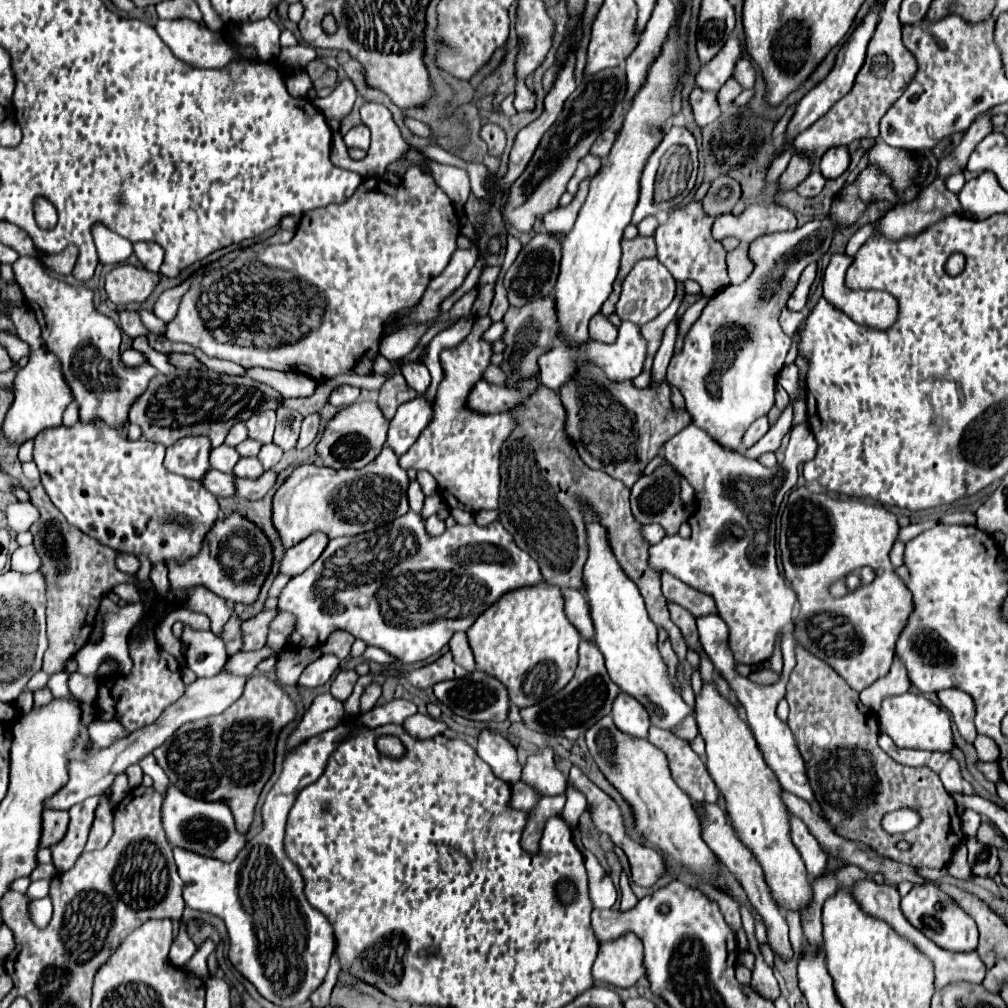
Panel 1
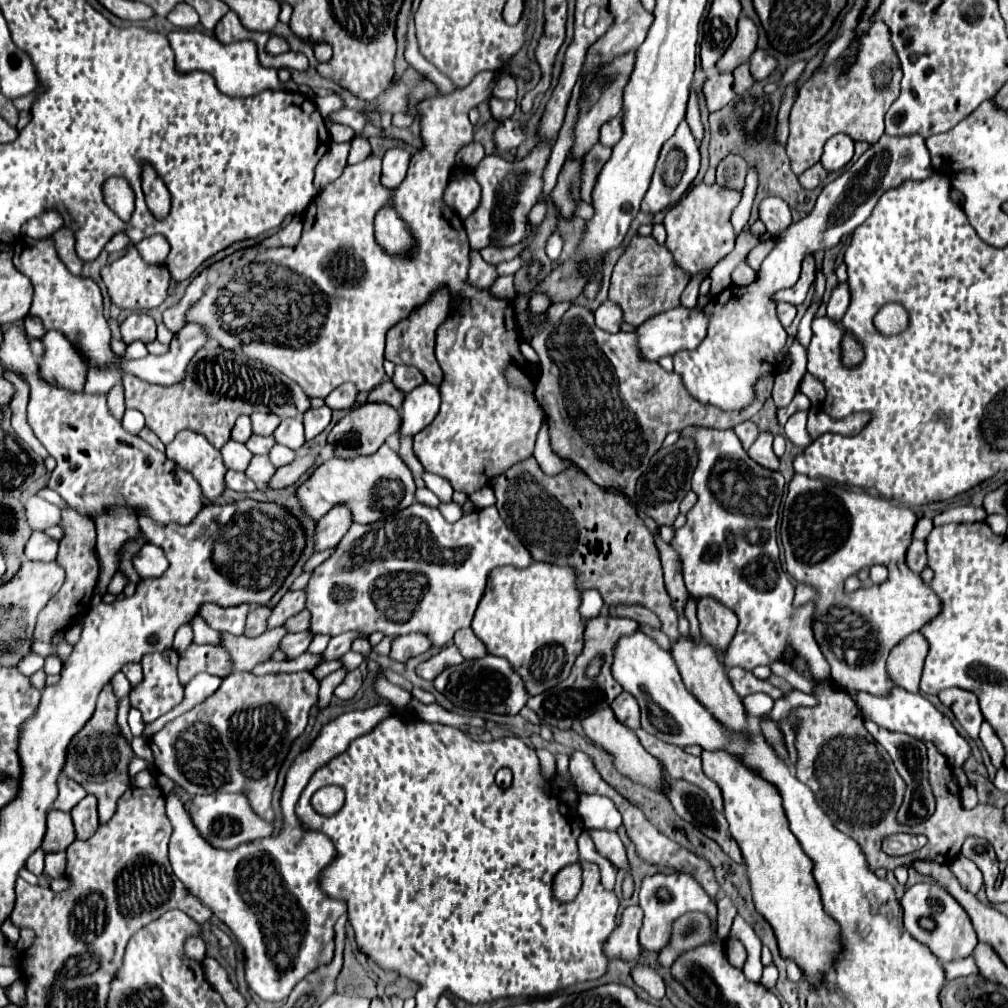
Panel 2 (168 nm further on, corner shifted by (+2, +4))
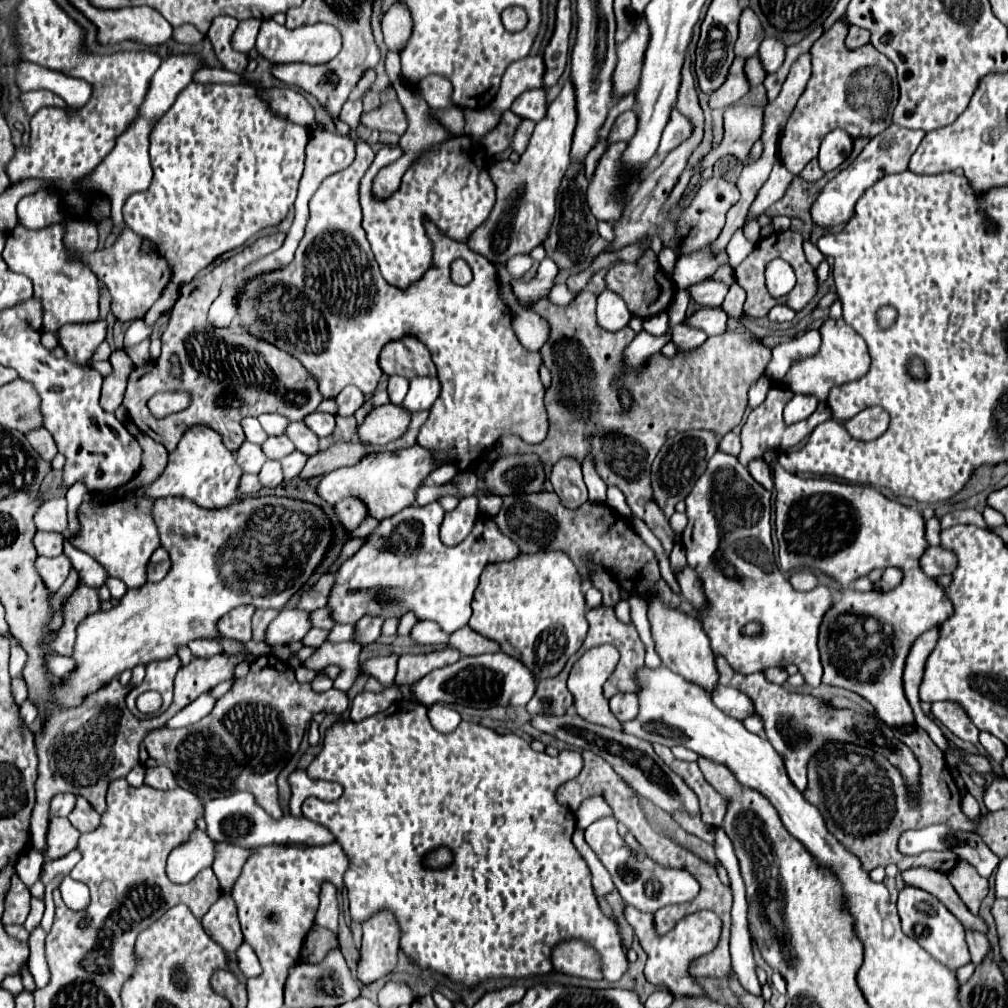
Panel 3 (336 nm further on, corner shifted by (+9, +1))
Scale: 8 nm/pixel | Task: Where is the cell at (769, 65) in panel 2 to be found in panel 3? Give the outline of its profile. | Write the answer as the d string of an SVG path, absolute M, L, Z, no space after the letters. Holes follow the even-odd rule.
M765 39L759 47L759 59L765 73L775 73L785 59L785 45L777 39Z

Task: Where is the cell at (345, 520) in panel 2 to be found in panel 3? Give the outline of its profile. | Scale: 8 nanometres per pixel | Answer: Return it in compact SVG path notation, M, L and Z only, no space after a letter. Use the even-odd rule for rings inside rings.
M347 497L343 501L339 501L335 505L335 513L337 513L337 519L339 519L339 525L345 529L345 531L353 531L359 527L359 523L365 519L367 515L367 509L365 505L355 499L355 497Z

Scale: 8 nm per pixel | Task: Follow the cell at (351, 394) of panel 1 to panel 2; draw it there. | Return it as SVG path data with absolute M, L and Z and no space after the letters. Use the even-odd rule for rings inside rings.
M346 382L326 398L326 404L332 410L350 410L356 404L356 396L358 396L358 388L352 382Z

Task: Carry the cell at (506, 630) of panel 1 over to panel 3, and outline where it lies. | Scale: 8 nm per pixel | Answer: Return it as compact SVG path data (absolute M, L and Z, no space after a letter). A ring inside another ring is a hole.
M521 553L513 561L487 565L473 595L469 627L499 643L501 651L521 659L537 681L559 675L587 635L585 597L579 573L565 553Z

